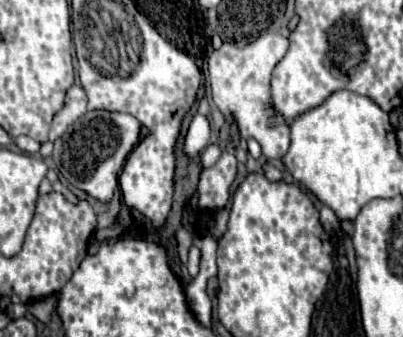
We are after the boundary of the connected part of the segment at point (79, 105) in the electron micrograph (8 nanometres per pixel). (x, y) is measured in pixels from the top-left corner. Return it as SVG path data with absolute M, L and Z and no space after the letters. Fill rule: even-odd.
M78 84L70 86L70 90L66 92L62 110L56 112L56 116L52 118L52 126L50 126L50 140L52 142L56 138L60 138L66 132L66 128L86 112L86 104L88 104L88 98L86 98L82 86L78 86Z

